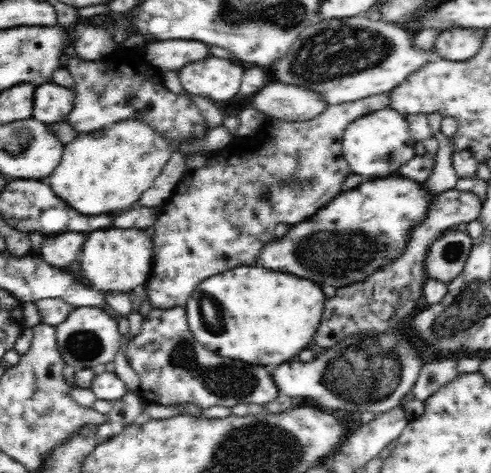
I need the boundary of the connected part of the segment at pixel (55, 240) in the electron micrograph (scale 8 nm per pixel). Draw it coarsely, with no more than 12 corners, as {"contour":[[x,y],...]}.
{"contour":[[84,232],[46,236],[39,256],[65,269],[79,254]]}

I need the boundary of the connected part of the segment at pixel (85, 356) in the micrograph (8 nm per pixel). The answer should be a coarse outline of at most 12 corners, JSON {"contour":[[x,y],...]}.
{"contour":[[75,307],[56,326],[65,364],[101,369],[122,348],[116,317]]}

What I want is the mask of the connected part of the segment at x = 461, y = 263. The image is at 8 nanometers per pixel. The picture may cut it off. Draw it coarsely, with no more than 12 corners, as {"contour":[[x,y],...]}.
{"contour":[[446,230],[429,246],[428,278],[449,283],[466,264],[473,239]]}

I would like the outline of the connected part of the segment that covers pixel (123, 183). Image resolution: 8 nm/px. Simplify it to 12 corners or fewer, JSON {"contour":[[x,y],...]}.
{"contour":[[138,118],[78,133],[46,177],[82,214],[124,212],[175,145]]}

